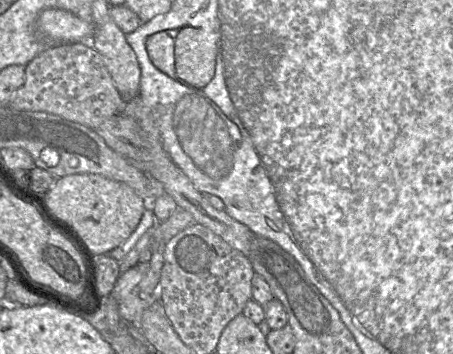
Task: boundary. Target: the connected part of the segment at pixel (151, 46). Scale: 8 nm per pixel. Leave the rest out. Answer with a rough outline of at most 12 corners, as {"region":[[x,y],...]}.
{"region":[[178,34],[151,35],[146,50],[152,64],[178,80],[173,47]]}

